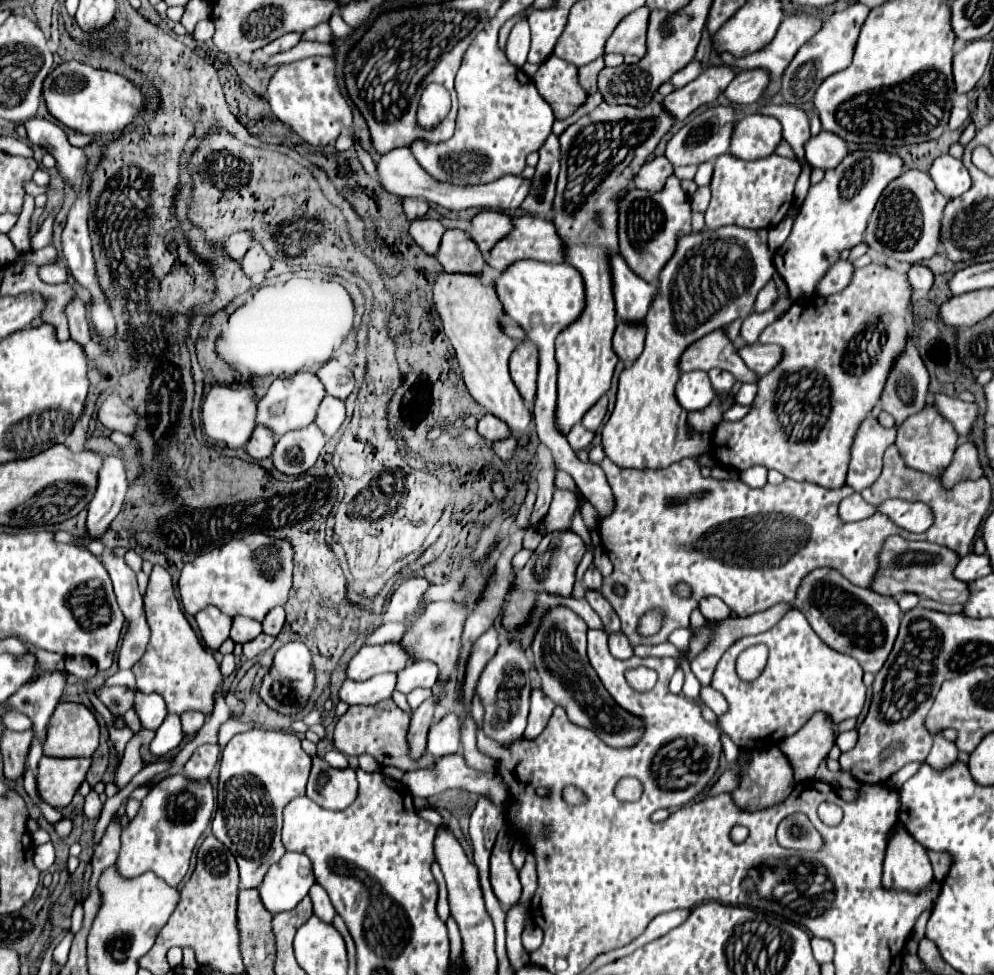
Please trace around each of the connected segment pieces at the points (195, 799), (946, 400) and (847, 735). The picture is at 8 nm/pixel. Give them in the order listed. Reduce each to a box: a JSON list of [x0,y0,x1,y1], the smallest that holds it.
[[116,774,216,886],[934,394,978,438],[836,728,858,752]]

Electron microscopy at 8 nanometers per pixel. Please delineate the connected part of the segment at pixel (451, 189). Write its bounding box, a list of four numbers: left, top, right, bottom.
[376,148,532,210]

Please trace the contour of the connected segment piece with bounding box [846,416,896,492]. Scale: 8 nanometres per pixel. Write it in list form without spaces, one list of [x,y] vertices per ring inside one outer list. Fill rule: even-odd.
[[[868,416],[854,438],[846,484],[856,492],[872,486],[882,470],[882,454],[896,440],[896,428],[880,426],[878,418]]]

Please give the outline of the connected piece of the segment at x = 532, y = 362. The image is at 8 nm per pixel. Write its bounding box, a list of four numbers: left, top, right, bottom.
[510,340,538,404]

